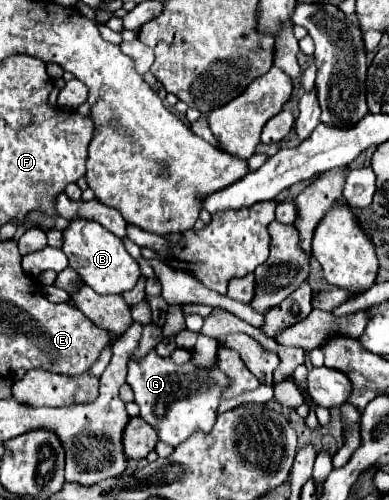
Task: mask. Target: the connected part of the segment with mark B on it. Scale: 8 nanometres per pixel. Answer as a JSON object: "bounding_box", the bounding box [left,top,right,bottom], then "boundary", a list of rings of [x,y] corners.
{"bounding_box":[62,219,140,295],"boundary":[[[86,219],[70,221],[70,227],[64,231],[64,245],[62,251],[66,253],[70,267],[82,275],[86,285],[90,285],[100,295],[120,295],[130,291],[140,279],[140,267],[134,257],[122,245],[122,239],[106,231],[102,225]]]}

